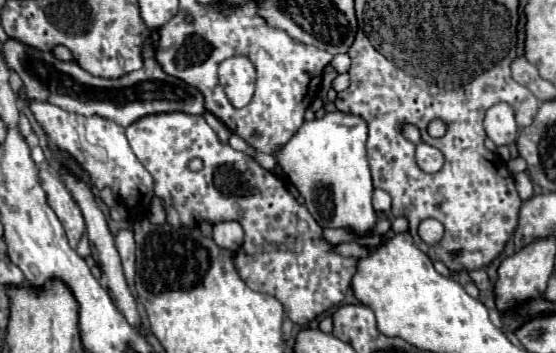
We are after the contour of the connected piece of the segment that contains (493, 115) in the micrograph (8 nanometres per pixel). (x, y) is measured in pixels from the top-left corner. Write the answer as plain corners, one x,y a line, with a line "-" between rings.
495,103
485,113
485,131
495,145
511,145
517,139
517,125
509,103

